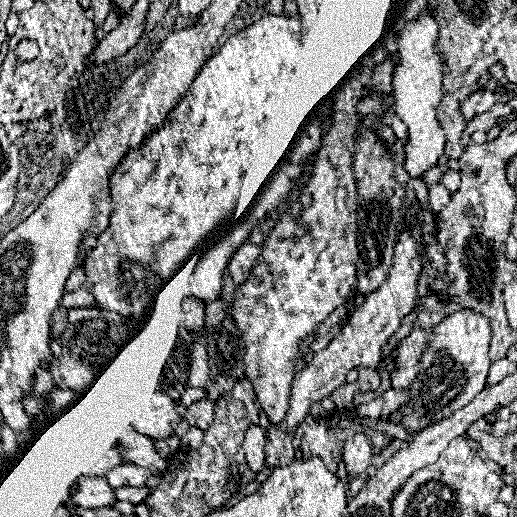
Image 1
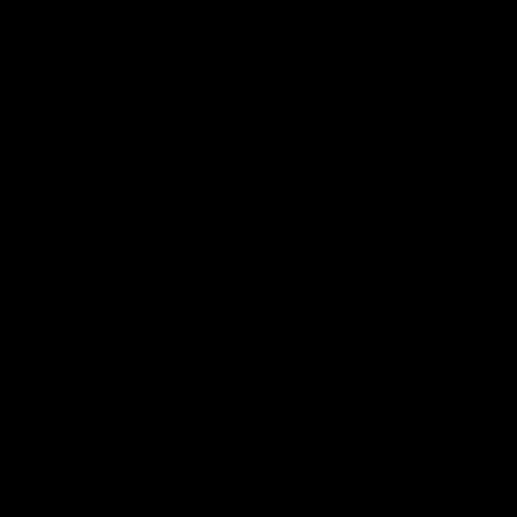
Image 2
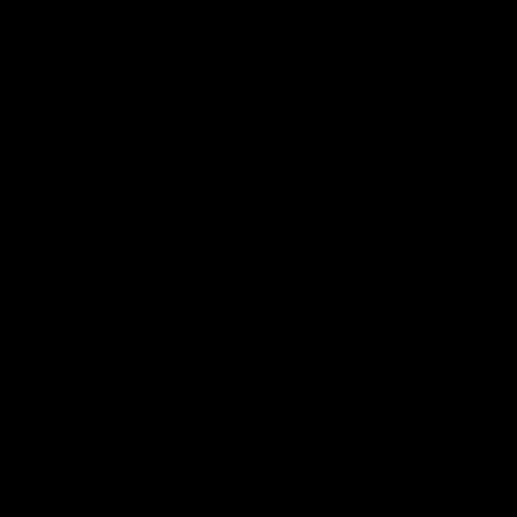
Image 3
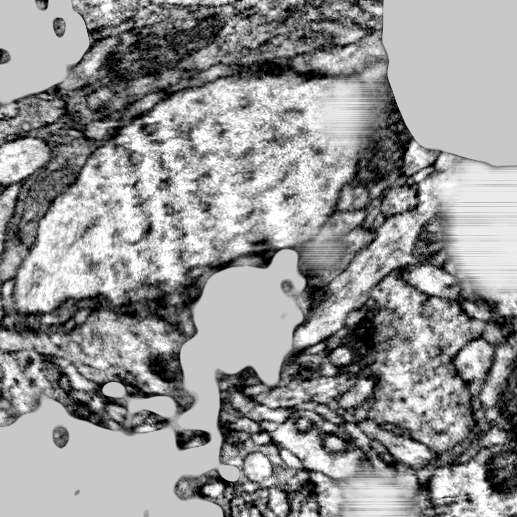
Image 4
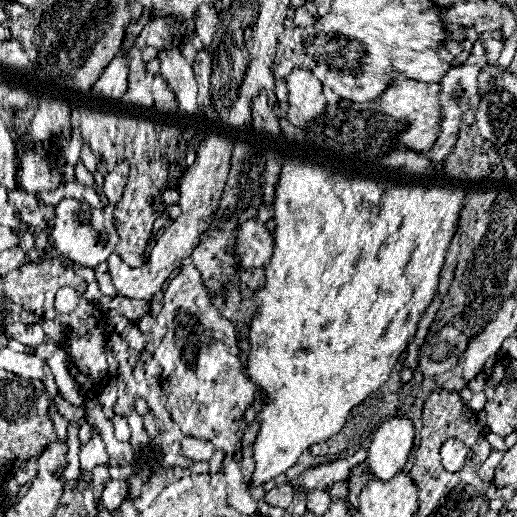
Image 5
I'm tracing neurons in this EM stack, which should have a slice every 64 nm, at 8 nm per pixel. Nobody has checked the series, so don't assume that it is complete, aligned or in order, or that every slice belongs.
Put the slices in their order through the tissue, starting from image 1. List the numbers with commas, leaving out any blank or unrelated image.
1, 4, 5

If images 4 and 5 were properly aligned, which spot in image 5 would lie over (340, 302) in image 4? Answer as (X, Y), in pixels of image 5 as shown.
(208, 165)

